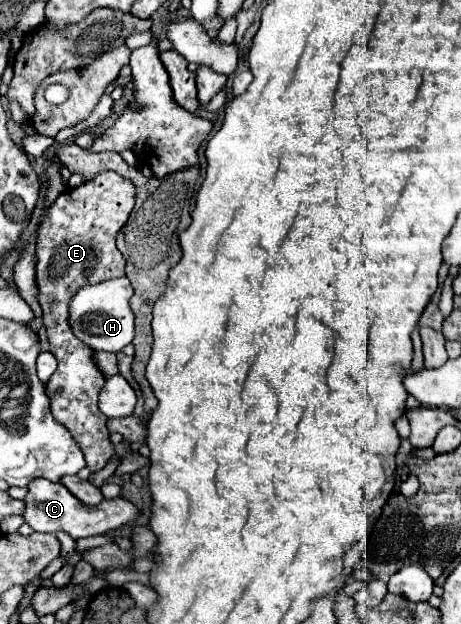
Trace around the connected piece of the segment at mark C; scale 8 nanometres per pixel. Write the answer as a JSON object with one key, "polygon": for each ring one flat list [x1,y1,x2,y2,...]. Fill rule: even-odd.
{"polygon":[[34,479,28,485,26,495,26,511,24,519,26,523,40,533,54,533,54,531,66,531,72,539,80,537,94,537,94,535,108,535,116,529,130,527,140,517,140,511,134,503,118,497,118,499,104,499,104,503,96,507,86,507,76,497,70,495,70,491,62,483,52,483,48,479]]}

